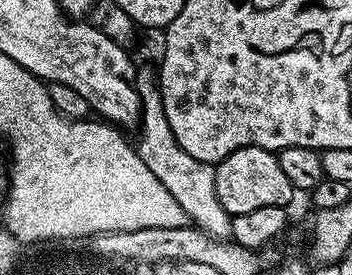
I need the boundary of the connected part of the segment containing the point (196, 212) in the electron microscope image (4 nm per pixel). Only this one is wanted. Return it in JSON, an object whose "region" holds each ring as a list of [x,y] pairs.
{"region":[[[151,62],[140,63],[135,69],[133,79],[141,96],[142,112],[139,121],[139,140],[135,147],[141,160],[171,192],[173,198],[181,204],[190,221],[197,228],[217,238],[228,239],[231,235],[232,215],[225,212],[217,200],[215,166],[205,161],[197,161],[189,152],[185,152],[173,135],[169,122],[165,119],[164,105],[159,90],[159,69]]]}

